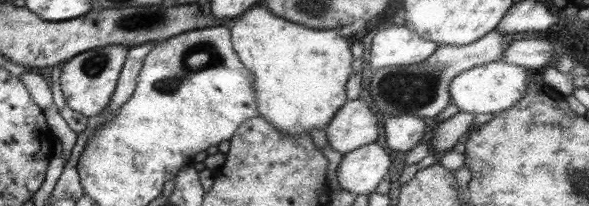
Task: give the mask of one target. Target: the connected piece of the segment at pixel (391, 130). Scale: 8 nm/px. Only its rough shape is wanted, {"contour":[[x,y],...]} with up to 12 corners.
{"contour":[[418,115],[386,118],[386,145],[407,153],[426,124]]}

